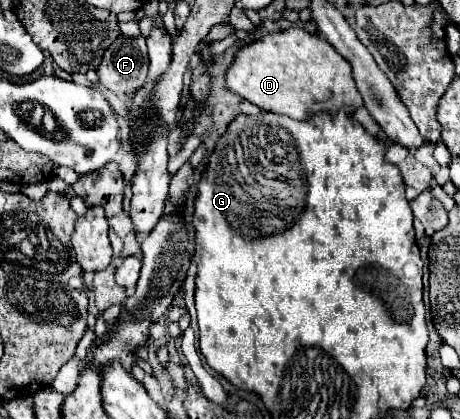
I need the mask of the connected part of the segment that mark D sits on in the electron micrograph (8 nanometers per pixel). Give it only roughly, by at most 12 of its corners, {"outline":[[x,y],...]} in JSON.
{"outline":[[301,27],[237,49],[225,83],[303,121],[353,113],[351,65]]}

